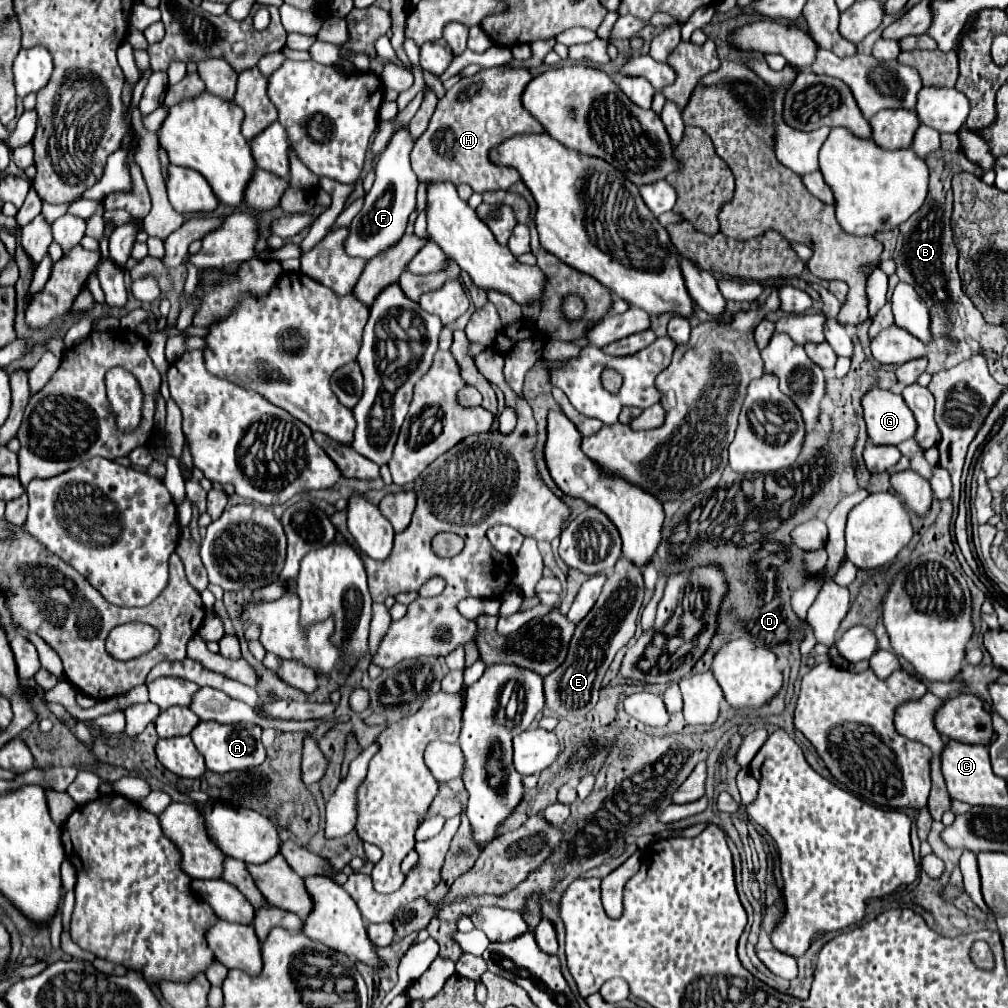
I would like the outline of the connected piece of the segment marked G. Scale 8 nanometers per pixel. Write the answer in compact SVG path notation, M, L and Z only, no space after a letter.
M875 387L863 395L861 407L873 445L897 445L917 431L917 421L901 395Z

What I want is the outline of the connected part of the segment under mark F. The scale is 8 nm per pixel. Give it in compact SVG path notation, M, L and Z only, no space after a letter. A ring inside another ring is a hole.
M401 129L389 143L389 147L381 153L381 159L375 167L375 183L371 191L365 195L363 209L353 217L349 225L349 235L343 243L345 253L349 257L361 257L361 259L373 259L393 245L405 235L405 227L409 221L409 215L415 211L415 195L419 187L419 179L415 177L409 153L413 149L413 141L409 135L405 135L405 129Z

